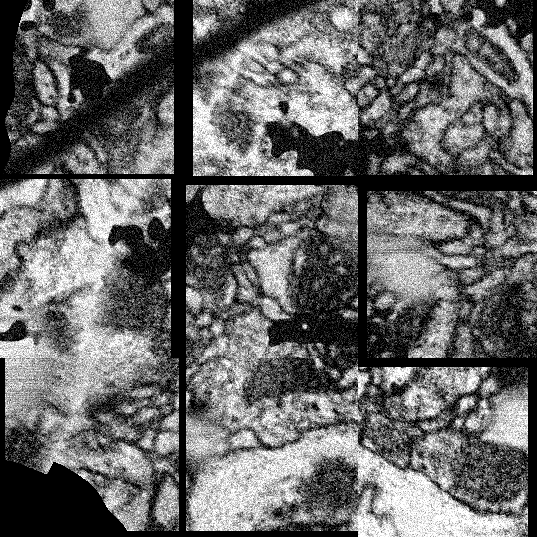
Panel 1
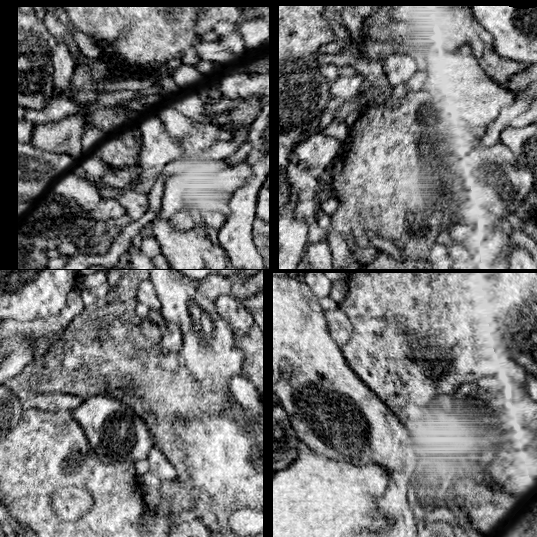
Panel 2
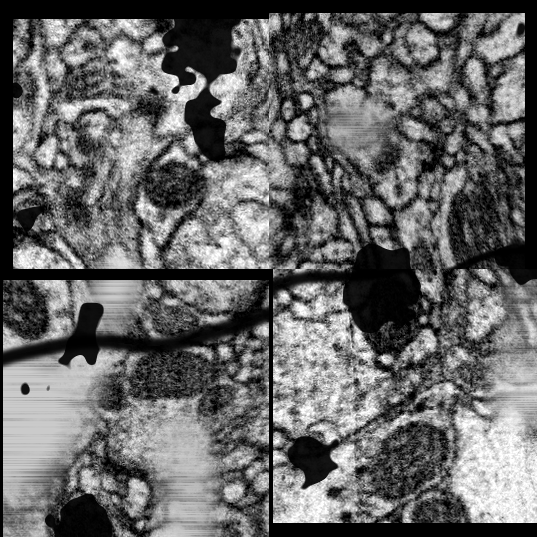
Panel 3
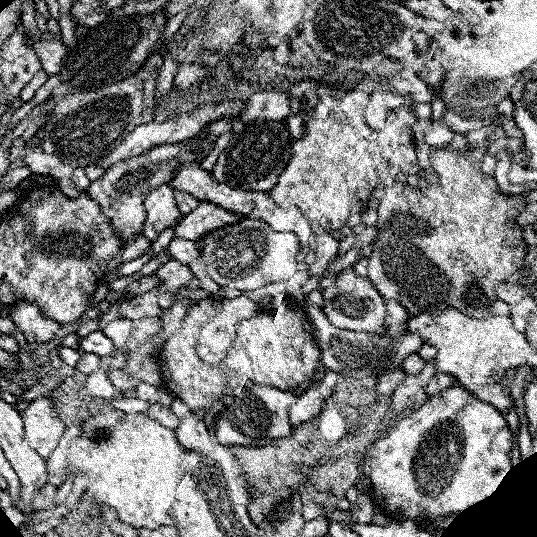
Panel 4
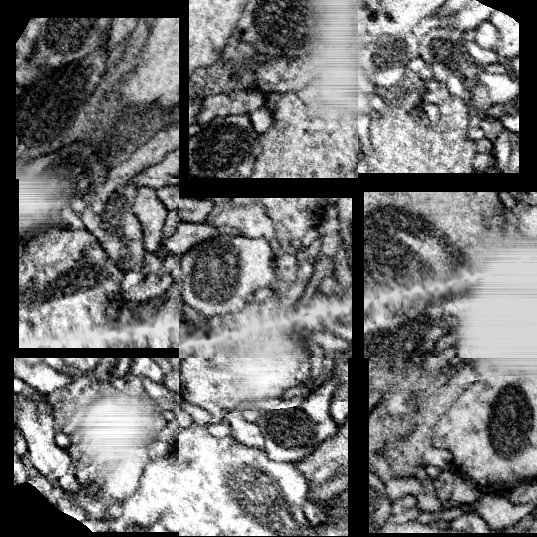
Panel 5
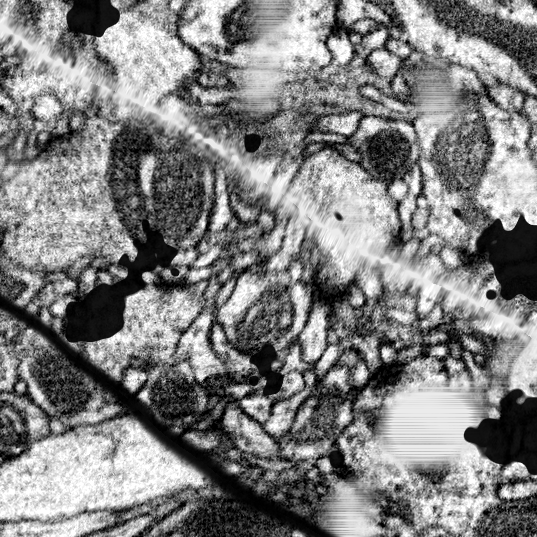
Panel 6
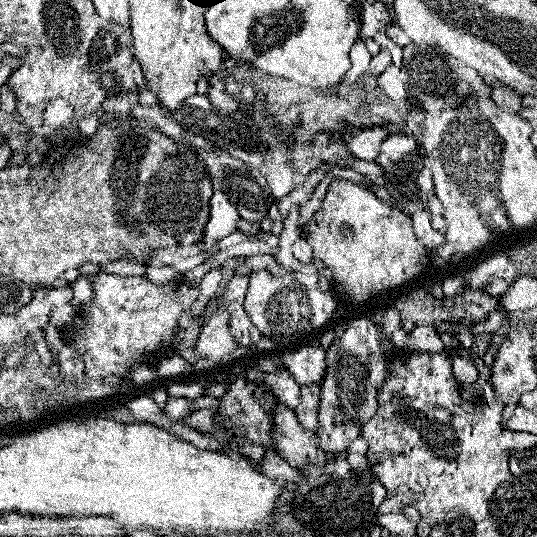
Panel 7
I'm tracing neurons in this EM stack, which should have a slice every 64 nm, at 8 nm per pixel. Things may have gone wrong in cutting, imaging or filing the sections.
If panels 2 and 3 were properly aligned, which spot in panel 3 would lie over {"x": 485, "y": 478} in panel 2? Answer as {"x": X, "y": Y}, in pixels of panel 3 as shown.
{"x": 457, "y": 313}

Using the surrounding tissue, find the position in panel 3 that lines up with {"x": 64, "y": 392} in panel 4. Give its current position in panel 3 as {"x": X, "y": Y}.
{"x": 276, "y": 70}

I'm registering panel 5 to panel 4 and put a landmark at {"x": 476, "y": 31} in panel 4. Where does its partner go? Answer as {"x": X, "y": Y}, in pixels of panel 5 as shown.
{"x": 365, "y": 0}

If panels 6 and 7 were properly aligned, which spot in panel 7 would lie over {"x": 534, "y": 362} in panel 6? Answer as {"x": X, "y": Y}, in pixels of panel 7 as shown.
{"x": 527, "y": 333}

